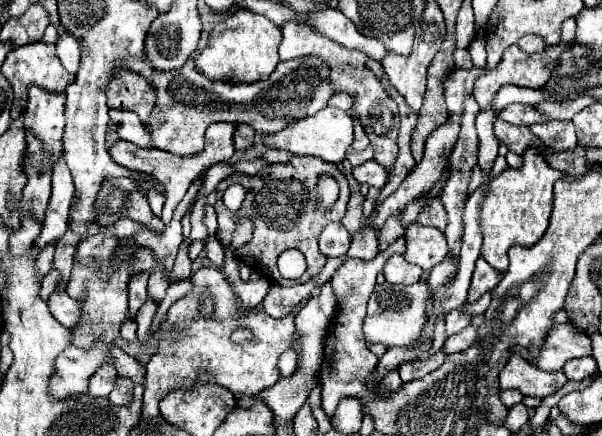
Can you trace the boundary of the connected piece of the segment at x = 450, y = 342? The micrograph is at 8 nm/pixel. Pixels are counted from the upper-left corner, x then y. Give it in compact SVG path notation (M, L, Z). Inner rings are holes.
M468 325L466 329L462 329L460 333L452 335L446 339L444 343L444 351L450 355L450 353L458 353L458 351L464 351L468 349L472 343L476 343L478 339L478 327L476 325Z

